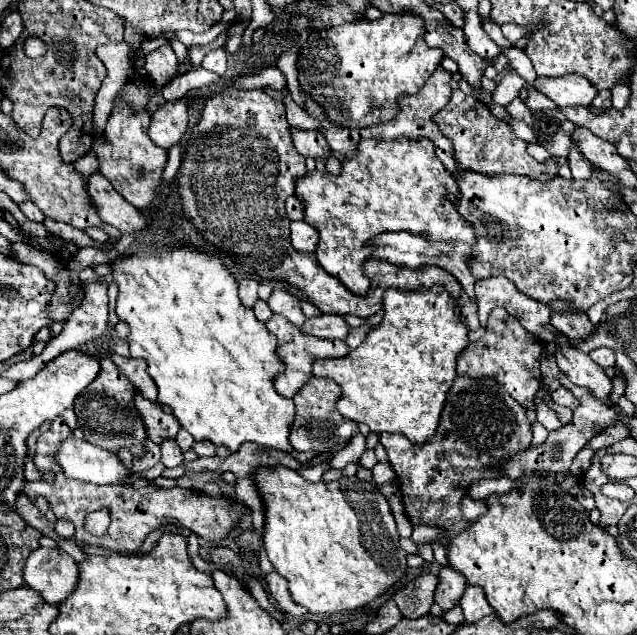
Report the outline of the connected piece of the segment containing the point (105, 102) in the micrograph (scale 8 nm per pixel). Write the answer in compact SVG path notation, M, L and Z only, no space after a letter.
M119 42L119 44L101 44L97 46L97 56L107 68L107 78L103 80L103 86L97 94L95 100L95 136L99 140L105 140L105 124L107 116L113 110L113 100L117 92L123 86L123 80L127 80L133 72L133 64L129 60L129 44Z

